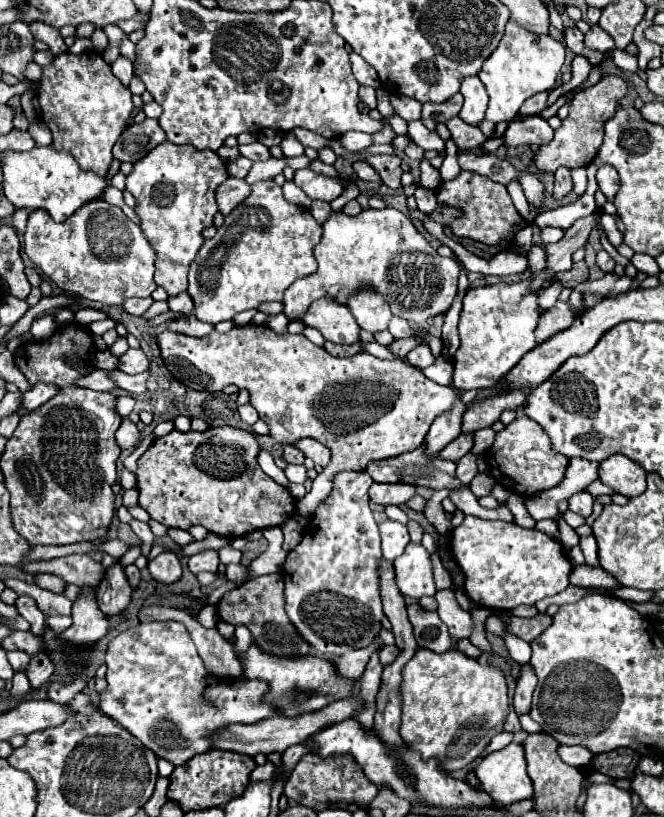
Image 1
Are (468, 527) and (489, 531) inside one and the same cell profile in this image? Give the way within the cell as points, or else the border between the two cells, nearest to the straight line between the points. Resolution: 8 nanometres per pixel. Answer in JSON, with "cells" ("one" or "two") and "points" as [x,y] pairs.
{"cells":"one","points":[[478,537]]}

